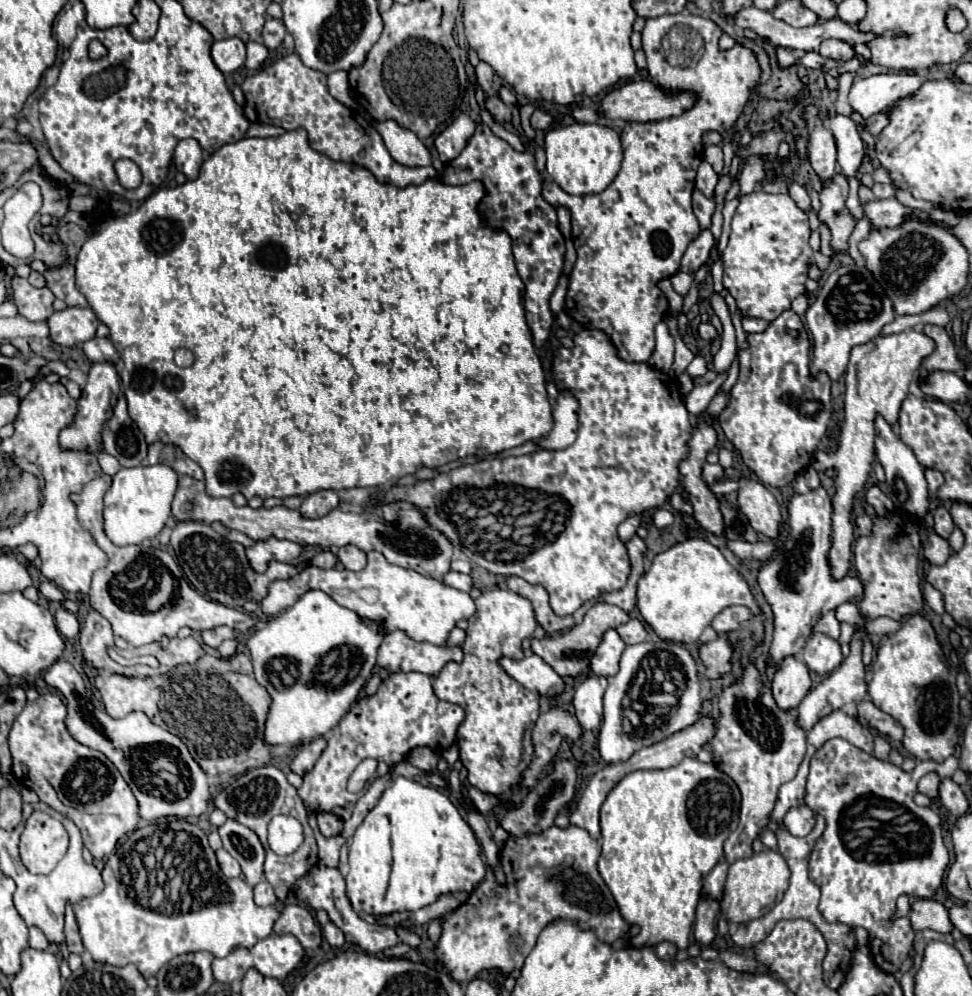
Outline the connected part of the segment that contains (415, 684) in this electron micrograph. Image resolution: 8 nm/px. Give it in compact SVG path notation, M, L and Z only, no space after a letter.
M390 673L382 683L378 693L366 697L362 695L352 707L350 711L340 719L338 727L332 731L332 735L328 735L326 739L326 749L322 751L320 759L316 761L314 769L308 771L304 775L304 783L298 789L300 799L304 801L306 809L312 813L334 813L336 817L340 817L342 821L346 821L352 815L352 809L356 805L356 801L362 797L362 793L348 793L346 789L346 781L352 775L352 771L356 769L356 765L366 759L372 757L378 761L378 777L386 775L388 769L400 761L404 761L408 757L408 753L414 747L430 747L434 751L446 751L454 741L456 741L456 731L460 727L460 723L464 721L464 711L462 707L442 701L434 695L432 691L432 677L424 675L424 673Z

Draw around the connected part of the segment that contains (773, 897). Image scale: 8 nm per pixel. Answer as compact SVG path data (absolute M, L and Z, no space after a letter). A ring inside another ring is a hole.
M764 849L760 853L754 853L752 857L740 859L734 865L730 865L720 909L722 909L722 913L726 911L726 919L730 923L746 923L750 919L758 919L758 917L766 915L766 911L770 911L770 907L774 907L782 900L789 887L789 879L788 863L778 851ZM724 903L726 903L726 909L724 909Z

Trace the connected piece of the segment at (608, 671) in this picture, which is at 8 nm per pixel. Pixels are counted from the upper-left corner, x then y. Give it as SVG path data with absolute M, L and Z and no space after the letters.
M614 629L606 631L594 657L590 659L590 669L594 675L602 675L602 677L612 677L618 673L618 661L620 655L624 651L624 643L622 639L618 639L618 633Z

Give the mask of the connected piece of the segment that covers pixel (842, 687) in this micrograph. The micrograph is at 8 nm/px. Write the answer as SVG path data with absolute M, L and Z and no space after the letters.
M858 629L854 635L854 641L850 643L850 655L842 661L842 665L832 671L820 685L816 685L814 689L808 691L806 699L802 699L802 703L796 707L796 725L804 731L810 731L816 721L820 721L822 717L830 715L832 711L848 705L848 703L858 703L864 695L866 695L866 675L864 675L864 663L862 663L862 637L864 637L864 629Z

